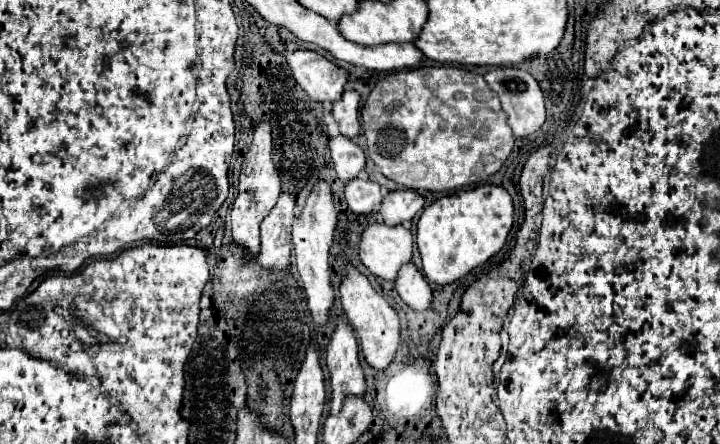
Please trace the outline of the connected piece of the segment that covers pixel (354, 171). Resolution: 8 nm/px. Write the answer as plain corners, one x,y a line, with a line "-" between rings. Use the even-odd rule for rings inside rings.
336,136
330,140
330,156
334,162
334,170
338,178
346,184
354,180
366,168
366,156
358,144
344,136

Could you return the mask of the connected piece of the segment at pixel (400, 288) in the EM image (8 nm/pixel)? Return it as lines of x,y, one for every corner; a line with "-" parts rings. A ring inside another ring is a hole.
408,264
400,270
396,292
400,294
402,302
414,312
426,312
432,306
432,290
414,264

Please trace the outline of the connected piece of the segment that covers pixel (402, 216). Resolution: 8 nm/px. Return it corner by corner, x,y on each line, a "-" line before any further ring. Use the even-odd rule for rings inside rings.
416,190
388,192
380,206
380,216
388,226
408,226
410,220
422,210
424,198

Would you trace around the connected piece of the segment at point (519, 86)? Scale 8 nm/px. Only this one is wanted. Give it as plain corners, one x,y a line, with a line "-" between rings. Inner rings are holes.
500,66
484,74
484,80
488,86
498,94
502,102
502,110
508,114
508,124
516,138
524,138
534,134
546,120
546,106
544,106
544,94
538,86
538,82
524,70
512,68
512,66

